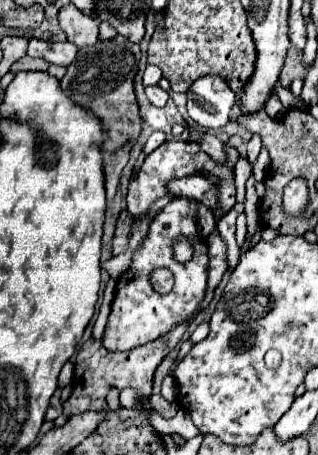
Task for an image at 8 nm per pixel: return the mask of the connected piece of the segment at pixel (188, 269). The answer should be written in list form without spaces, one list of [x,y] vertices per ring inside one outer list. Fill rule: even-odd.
[[[177,198],[171,204],[167,204],[151,222],[149,238],[145,238],[145,246],[137,250],[131,268],[129,278],[125,274],[117,280],[117,292],[111,304],[109,322],[103,336],[103,346],[107,350],[131,350],[133,346],[141,346],[159,334],[165,334],[169,326],[175,326],[181,322],[181,318],[189,318],[197,310],[197,302],[201,302],[201,294],[205,294],[205,242],[197,238],[197,222],[193,218],[193,202],[189,198]],[[179,236],[185,236],[193,246],[193,258],[185,264],[177,262],[173,258],[173,244]],[[157,268],[167,268],[175,276],[173,294],[159,294],[151,286],[151,272]]]

